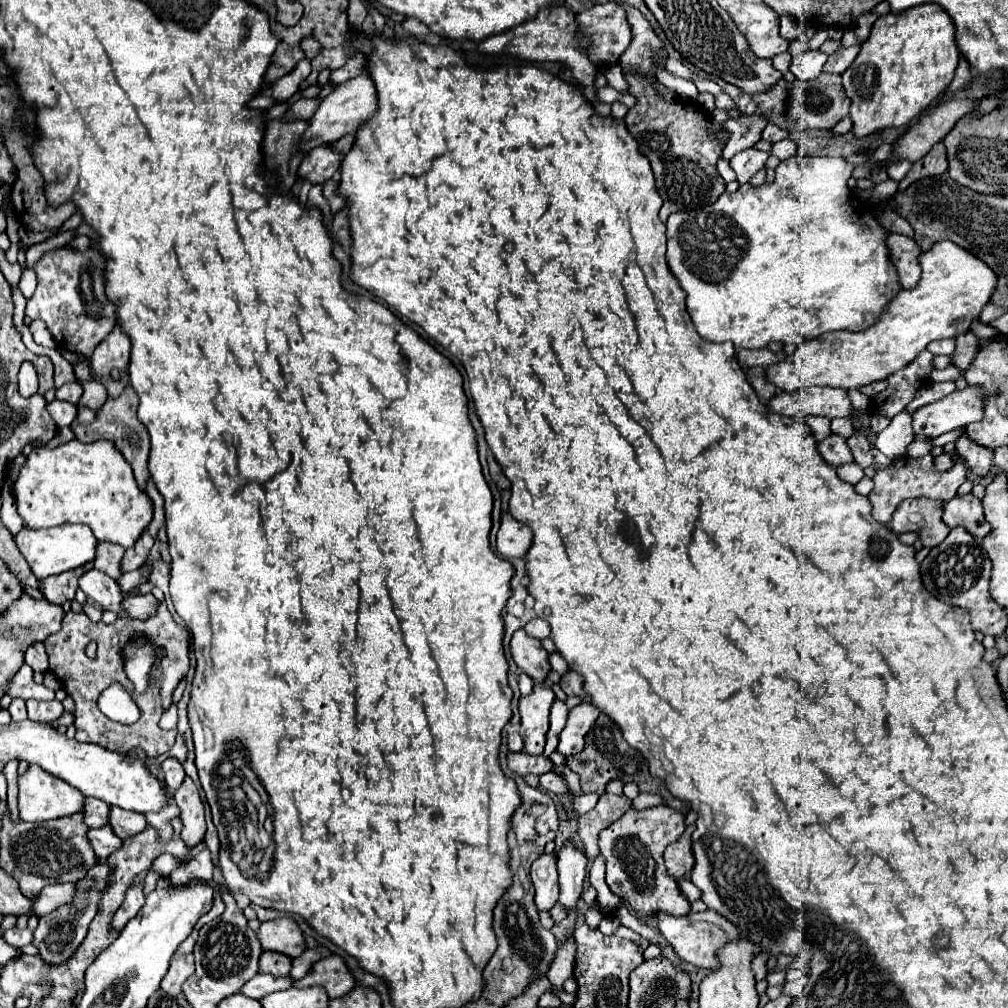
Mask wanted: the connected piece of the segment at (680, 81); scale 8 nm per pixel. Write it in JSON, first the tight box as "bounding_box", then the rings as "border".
{"bounding_box":[656,66,699,100],"border":[[[658,66],[656,67],[656,77],[663,85],[675,91],[683,99],[696,100],[699,95],[694,83],[681,77],[670,75],[666,70]]]}

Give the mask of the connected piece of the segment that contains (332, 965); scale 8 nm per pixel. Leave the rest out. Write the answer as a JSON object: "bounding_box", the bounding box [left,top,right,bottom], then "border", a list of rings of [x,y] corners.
{"bounding_box":[293,955,355,999],"border":[[[329,955],[319,959],[303,979],[293,983],[293,987],[315,987],[315,985],[323,987],[331,999],[337,999],[355,987],[355,979],[351,977],[341,957]]]}

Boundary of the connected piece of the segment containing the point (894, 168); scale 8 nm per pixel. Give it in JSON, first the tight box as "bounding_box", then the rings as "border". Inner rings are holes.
{"bounding_box":[887,161,911,181],"border":[[[899,161],[899,163],[887,167],[887,175],[889,175],[889,179],[893,179],[893,181],[901,181],[901,179],[907,175],[909,167],[911,167],[909,161]]]}

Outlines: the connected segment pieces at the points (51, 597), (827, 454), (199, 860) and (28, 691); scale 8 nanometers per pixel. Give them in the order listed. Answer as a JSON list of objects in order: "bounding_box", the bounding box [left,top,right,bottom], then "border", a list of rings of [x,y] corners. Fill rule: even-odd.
[{"bounding_box":[37,563,93,605],"border":[[[87,563],[87,565],[71,569],[67,573],[59,573],[59,575],[53,575],[53,577],[43,577],[43,579],[39,579],[37,589],[43,593],[45,601],[51,601],[55,605],[71,601],[75,597],[75,591],[77,591],[79,577],[85,573],[85,569],[91,569],[91,567],[93,565]]]},{"bounding_box":[819,435,853,467],"border":[[[829,435],[827,439],[823,439],[819,445],[819,453],[823,455],[823,459],[831,465],[831,467],[839,467],[845,463],[853,461],[853,455],[847,447],[847,441],[839,435]]]},{"bounding_box":[165,843,213,885],"border":[[[203,843],[191,851],[191,857],[185,865],[177,867],[171,875],[165,877],[165,881],[169,885],[183,885],[183,883],[189,883],[191,879],[193,881],[195,879],[203,879],[203,881],[213,879],[213,861]]]},{"bounding_box":[5,663,55,701],"border":[[[27,663],[13,677],[13,681],[9,685],[9,691],[5,695],[21,697],[21,699],[39,699],[39,701],[55,699],[55,693],[51,689],[47,689],[45,685],[37,685],[33,681],[33,669],[27,669]]]}]

